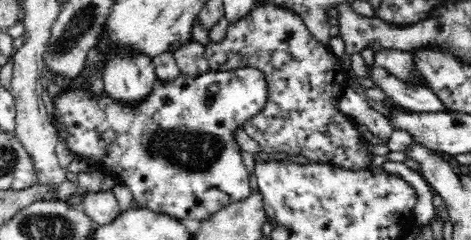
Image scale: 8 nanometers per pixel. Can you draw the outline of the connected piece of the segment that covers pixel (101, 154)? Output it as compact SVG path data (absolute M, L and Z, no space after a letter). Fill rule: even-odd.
M253 67L240 68L239 70L208 72L206 75L200 77L189 77L181 73L180 77L172 80L172 83L160 82L160 85L152 91L152 95L140 103L138 107L125 107L119 105L114 99L110 97L102 97L102 99L95 99L90 95L88 88L84 90L75 90L62 92L56 99L55 115L56 121L66 125L66 131L69 131L66 143L68 148L76 155L83 156L89 160L89 165L93 171L99 171L104 175L113 177L115 180L124 182L128 189L132 192L133 201L137 203L138 208L145 208L154 211L156 214L165 214L171 218L181 219L196 219L204 222L211 218L217 212L220 212L223 207L246 199L253 191L250 189L250 171L246 168L241 155L241 148L236 143L232 133L237 128L242 128L246 119L254 118L264 108L268 96L268 87L265 83L265 78L259 69Z

